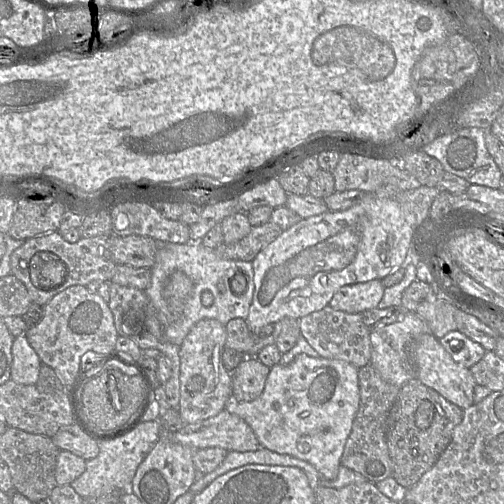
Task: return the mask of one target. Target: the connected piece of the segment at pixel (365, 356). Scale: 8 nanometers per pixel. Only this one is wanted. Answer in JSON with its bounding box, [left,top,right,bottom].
[299,305,371,369]

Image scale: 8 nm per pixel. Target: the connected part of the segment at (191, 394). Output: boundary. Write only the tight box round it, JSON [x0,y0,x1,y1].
[179,319,232,425]

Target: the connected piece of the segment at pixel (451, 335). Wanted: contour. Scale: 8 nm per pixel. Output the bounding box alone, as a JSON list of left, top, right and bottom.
[439,330,486,368]

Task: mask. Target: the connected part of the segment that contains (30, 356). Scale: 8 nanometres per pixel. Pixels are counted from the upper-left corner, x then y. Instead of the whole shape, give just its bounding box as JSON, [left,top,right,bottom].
[11,335,42,385]

